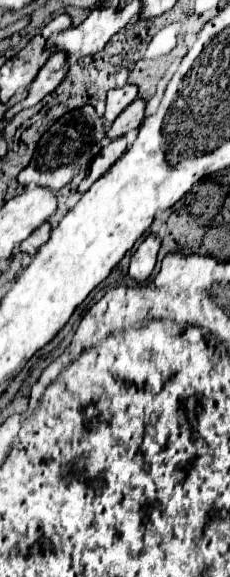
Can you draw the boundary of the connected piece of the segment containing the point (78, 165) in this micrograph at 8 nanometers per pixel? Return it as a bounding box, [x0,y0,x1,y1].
[17,106,105,192]

